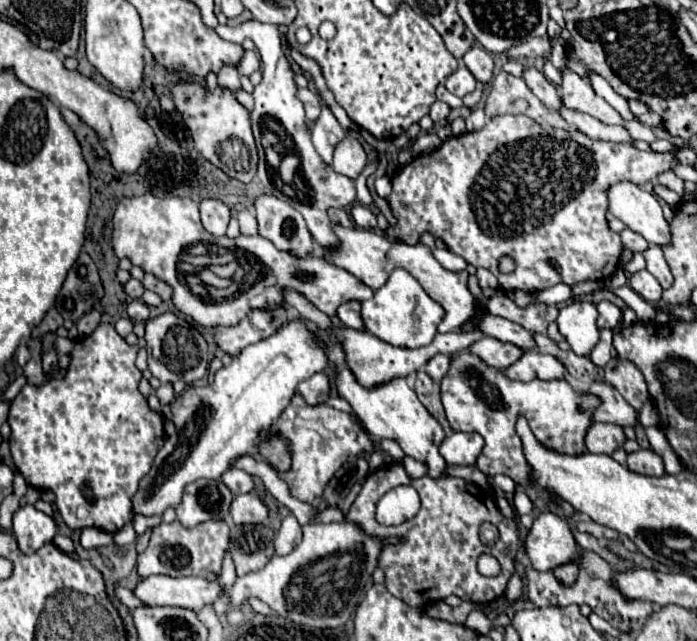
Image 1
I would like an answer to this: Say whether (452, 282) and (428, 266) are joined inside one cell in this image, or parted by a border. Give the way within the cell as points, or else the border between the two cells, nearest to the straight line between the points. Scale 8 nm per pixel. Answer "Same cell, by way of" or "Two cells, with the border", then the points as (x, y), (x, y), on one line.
Same cell, by way of (440, 273)

